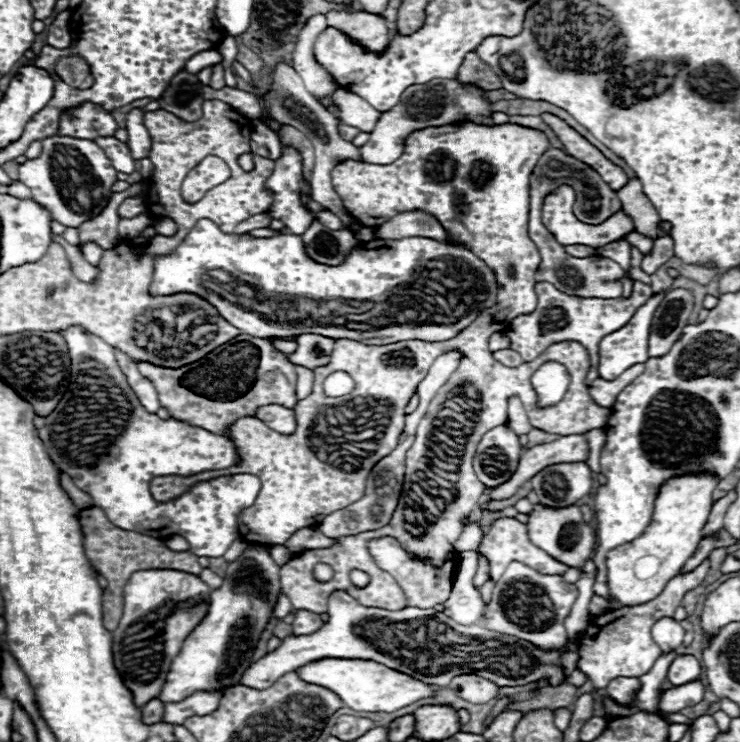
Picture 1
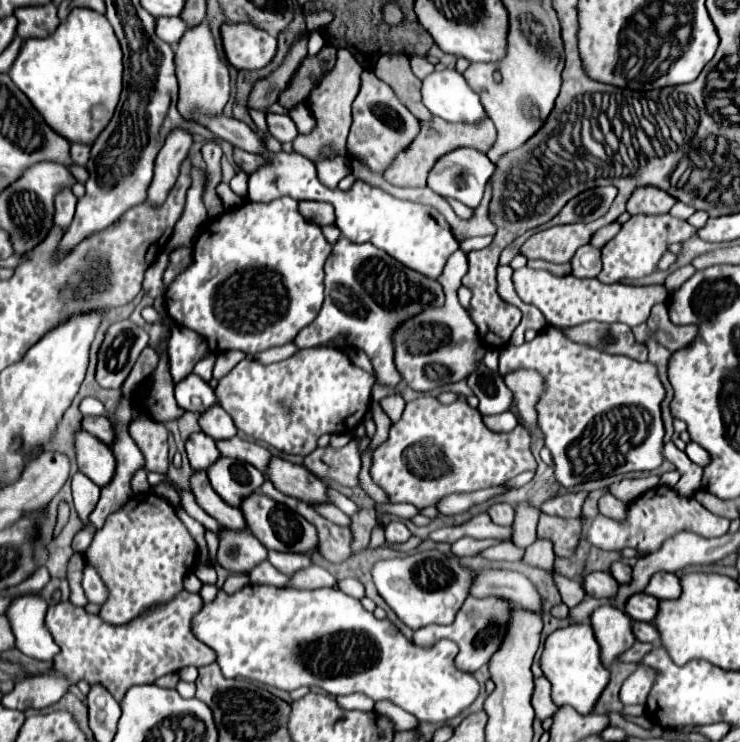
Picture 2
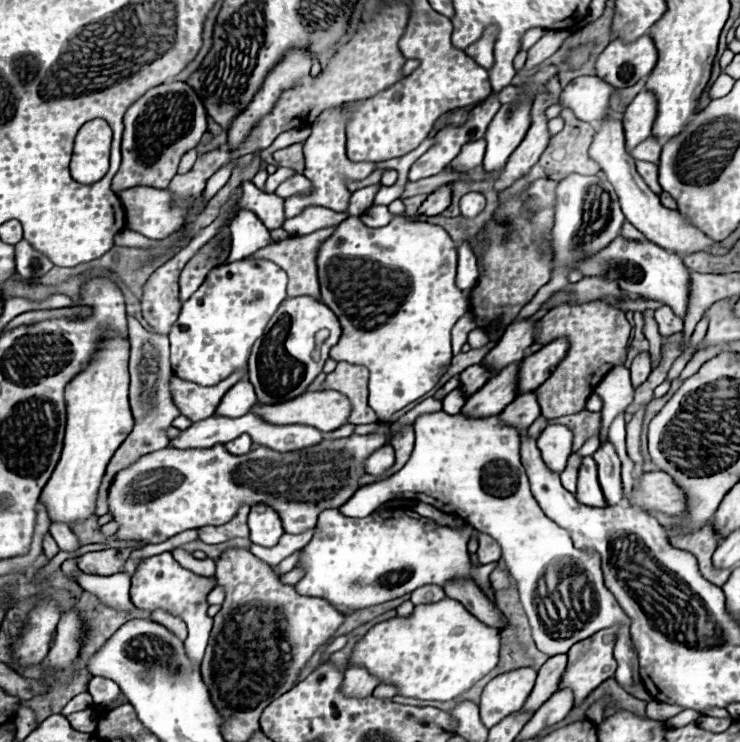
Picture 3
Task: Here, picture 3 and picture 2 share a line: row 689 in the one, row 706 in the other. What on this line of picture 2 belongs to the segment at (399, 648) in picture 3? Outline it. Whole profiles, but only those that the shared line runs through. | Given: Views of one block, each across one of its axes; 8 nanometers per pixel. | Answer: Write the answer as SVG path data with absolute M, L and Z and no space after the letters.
M248 584L248 586L244 586L242 590L238 590L234 594L226 594L224 590L220 590L212 602L204 604L200 608L200 612L194 614L194 618L192 618L192 634L216 652L216 662L218 662L218 666L220 666L220 670L222 670L222 674L226 678L242 676L242 678L256 680L256 682L262 682L266 686L274 686L274 688L288 690L288 692L290 690L296 690L300 686L322 688L324 692L328 692L332 696L346 696L346 694L360 692L360 694L366 694L368 698L372 698L374 702L378 702L378 700L390 700L392 704L400 706L402 710L414 714L418 718L418 722L428 722L428 724L436 724L436 726L444 726L452 718L456 718L462 710L466 710L478 698L478 692L480 692L478 680L470 672L464 672L464 670L456 668L454 656L458 654L458 646L454 642L450 642L450 640L438 640L438 644L432 644L432 646L426 646L426 648L424 646L416 646L414 642L410 642L408 638L404 638L394 628L394 624L390 620L376 620L374 614L370 614L370 612L366 612L362 608L360 600L346 596L338 588L316 588L316 590L306 590L304 588L304 590L298 590L298 588L276 588L276 586Z

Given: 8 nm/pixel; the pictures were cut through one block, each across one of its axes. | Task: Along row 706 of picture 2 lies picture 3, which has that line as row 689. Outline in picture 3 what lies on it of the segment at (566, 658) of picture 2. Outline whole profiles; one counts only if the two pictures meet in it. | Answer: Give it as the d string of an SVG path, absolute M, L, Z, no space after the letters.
M602 630L592 634L568 652L568 668L560 682L560 688L572 688L576 704L580 704L594 688L604 680L612 678L616 672L614 650L614 630Z

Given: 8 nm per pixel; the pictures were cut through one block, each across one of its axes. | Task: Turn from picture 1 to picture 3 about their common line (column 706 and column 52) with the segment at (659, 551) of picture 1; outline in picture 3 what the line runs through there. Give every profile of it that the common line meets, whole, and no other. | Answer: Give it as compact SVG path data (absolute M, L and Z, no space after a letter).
M102 334L102 346L94 354L94 362L76 374L66 386L66 434L62 456L42 490L42 500L48 506L50 520L72 524L94 514L94 500L106 466L118 446L134 428L134 418L128 404L128 356L130 344L122 334Z

